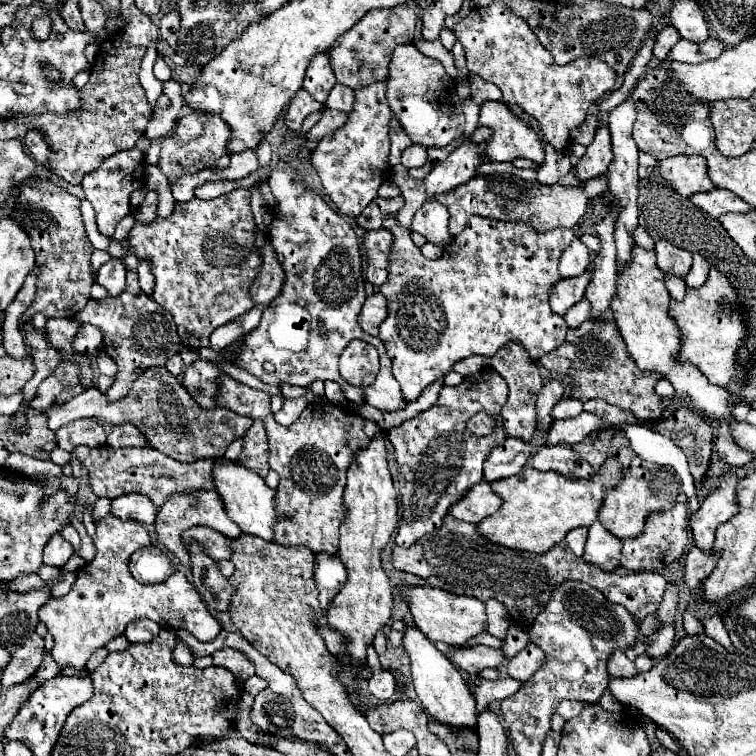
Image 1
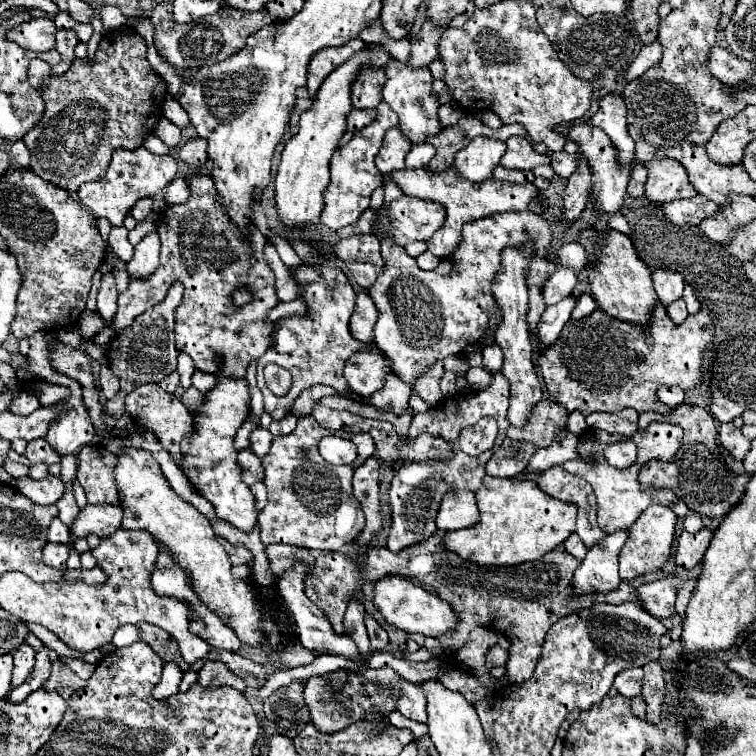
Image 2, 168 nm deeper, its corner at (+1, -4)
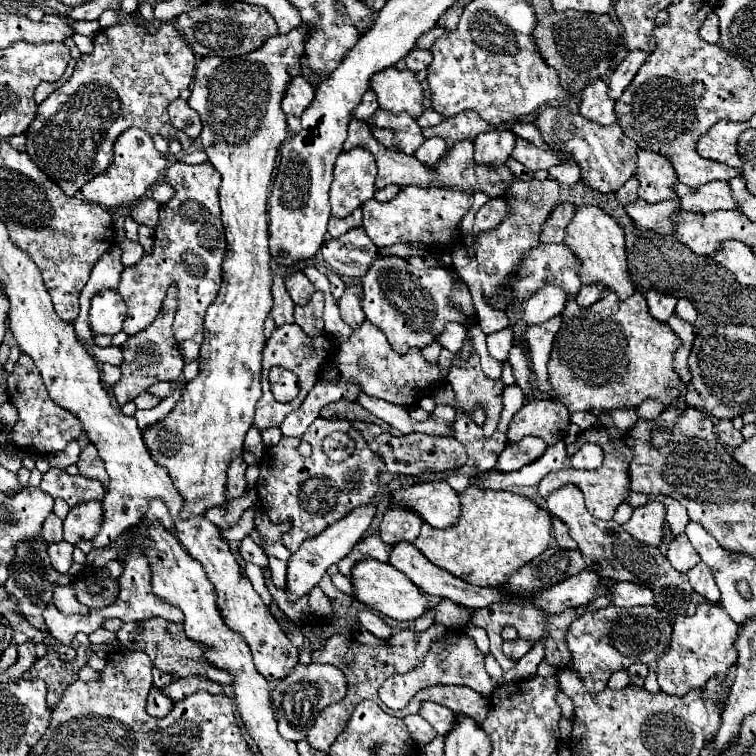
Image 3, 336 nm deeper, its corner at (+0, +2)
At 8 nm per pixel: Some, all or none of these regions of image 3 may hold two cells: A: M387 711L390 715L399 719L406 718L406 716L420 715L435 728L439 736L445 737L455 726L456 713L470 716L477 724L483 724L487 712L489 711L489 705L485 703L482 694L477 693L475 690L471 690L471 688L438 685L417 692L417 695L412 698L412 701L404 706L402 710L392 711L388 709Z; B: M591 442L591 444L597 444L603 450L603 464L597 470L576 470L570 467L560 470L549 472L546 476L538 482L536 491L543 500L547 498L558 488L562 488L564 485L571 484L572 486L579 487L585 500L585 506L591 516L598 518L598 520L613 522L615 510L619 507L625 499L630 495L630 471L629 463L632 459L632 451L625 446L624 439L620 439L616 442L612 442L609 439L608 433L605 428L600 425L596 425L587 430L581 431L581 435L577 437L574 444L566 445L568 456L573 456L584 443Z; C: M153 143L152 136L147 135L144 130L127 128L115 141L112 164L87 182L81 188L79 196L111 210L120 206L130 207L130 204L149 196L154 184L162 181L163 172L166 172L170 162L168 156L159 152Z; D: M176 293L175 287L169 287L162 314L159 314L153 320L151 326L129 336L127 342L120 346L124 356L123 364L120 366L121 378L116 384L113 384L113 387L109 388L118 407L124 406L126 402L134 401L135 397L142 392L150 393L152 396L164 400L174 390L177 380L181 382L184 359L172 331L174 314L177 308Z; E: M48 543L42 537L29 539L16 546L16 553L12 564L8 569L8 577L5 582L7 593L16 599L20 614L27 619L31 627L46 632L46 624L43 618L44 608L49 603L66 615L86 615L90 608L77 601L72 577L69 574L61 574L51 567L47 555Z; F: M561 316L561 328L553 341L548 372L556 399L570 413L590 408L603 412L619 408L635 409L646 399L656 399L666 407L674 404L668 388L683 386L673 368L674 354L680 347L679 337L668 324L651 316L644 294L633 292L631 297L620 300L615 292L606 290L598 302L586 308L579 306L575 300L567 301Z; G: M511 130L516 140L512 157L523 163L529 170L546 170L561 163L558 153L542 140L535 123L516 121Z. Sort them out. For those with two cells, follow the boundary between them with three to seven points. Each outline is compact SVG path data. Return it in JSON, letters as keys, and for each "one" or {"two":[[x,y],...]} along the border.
{"A":{"two":[[456,712],[446,705],[425,701],[421,705],[418,714]]},"B":"one","C":"one","D":{"two":[[174,384],[169,381],[159,381],[153,383],[146,391]]},"E":{"two":[[71,583],[58,584],[53,589],[52,602]]},"F":"one","G":{"two":[[518,137],[522,137],[545,150],[555,153]]}}

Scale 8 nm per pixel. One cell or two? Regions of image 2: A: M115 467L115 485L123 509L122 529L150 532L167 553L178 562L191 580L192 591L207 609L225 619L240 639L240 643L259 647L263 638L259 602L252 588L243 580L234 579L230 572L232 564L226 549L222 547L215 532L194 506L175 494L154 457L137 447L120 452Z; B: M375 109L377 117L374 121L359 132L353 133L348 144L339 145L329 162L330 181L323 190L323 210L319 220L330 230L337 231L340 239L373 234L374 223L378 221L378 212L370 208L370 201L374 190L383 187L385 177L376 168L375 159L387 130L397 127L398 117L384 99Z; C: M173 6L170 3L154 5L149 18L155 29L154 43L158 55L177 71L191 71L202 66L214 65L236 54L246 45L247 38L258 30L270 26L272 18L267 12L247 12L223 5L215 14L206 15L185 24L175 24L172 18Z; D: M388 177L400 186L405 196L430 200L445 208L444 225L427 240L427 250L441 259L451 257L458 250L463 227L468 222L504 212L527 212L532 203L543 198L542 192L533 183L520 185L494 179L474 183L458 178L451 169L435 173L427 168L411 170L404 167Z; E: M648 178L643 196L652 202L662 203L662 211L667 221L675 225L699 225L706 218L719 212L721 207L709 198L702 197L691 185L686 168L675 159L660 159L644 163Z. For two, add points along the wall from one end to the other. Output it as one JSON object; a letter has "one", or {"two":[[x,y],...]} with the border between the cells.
{"A":"one","B":{"two":[[369,208],[354,223],[343,225],[337,231]]},"C":"one","D":"one","E":{"two":[[697,194],[679,198],[662,203]]}}

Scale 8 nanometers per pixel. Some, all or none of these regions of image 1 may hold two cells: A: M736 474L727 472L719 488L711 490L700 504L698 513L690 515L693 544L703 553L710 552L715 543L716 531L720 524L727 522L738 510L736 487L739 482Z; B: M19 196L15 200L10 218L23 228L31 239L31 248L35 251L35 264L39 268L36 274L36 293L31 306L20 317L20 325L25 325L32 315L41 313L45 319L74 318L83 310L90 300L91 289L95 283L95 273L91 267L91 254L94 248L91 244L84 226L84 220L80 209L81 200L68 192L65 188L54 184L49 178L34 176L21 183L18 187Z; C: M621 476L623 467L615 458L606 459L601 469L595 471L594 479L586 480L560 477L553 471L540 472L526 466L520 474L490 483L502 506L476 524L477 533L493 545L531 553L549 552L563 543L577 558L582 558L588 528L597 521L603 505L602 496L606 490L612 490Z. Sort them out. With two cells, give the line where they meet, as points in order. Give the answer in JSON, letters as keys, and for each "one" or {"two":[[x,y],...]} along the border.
{"A":"one","B":"one","C":{"two":[[587,528],[585,526],[574,527],[564,536],[563,542]]}}

